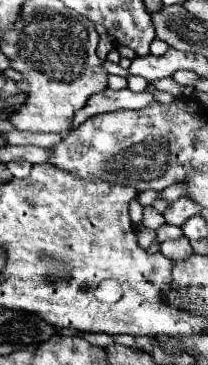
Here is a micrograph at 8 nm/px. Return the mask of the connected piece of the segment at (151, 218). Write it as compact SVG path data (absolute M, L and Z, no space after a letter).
M143 207L143 225L149 229L159 229L165 223L165 217L153 207Z

